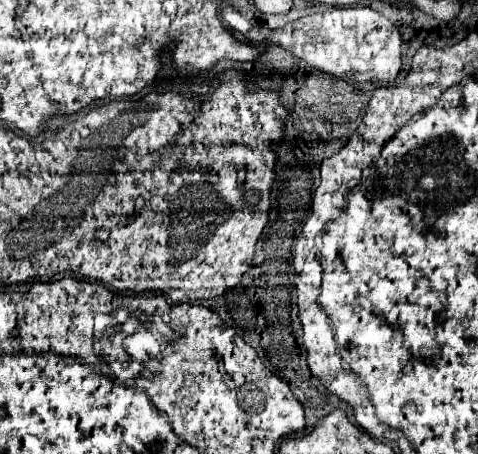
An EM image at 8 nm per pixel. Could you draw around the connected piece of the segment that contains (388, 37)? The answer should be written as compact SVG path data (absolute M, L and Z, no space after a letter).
M227 6L223 10L225 24L231 26L231 30L243 34L249 42L275 42L281 44L285 50L293 52L301 60L305 60L309 66L327 72L339 80L357 80L357 82L373 82L373 80L385 80L393 82L401 70L401 38L399 30L379 12L371 8L341 8L341 10L329 10L325 14L307 16L299 22L303 22L303 28L297 30L297 24L289 24L281 30L269 32L263 28L257 28L255 22L245 20L243 14Z

